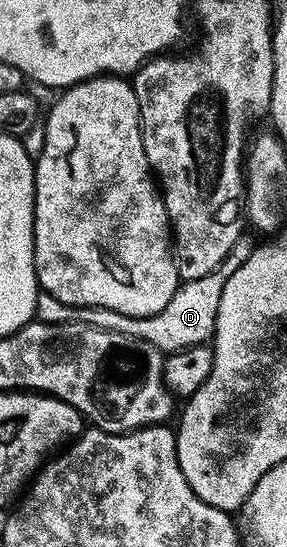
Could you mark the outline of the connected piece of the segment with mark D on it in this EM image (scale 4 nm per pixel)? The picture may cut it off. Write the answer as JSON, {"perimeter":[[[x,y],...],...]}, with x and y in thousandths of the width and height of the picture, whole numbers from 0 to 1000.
{"perimeter":[[[847,430],[819,437],[805,459],[791,459],[784,472],[721,503],[693,510],[631,514],[603,530],[596,547],[568,569],[554,569],[523,580],[446,580],[415,569],[352,565],[331,561],[282,561],[275,558],[226,558],[206,547],[192,547],[153,532],[129,539],[125,585],[150,590],[303,590],[317,598],[345,598],[359,605],[415,605],[429,612],[456,612],[470,620],[498,620],[526,627],[564,647],[627,645],[652,634],[711,631],[739,625],[742,607],[756,601],[756,578],[770,572],[770,548],[787,548],[791,530],[801,527],[819,495],[861,481],[861,473],[882,464],[889,441],[868,430]]]}

